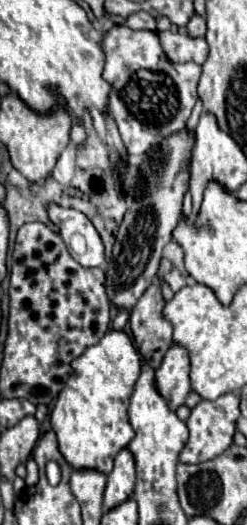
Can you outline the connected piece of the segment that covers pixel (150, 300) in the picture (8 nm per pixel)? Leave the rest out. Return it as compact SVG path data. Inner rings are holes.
M155 281L147 287L143 297L131 309L131 333L141 357L151 365L159 367L167 349L173 343L173 325L163 317L163 295L161 287Z

